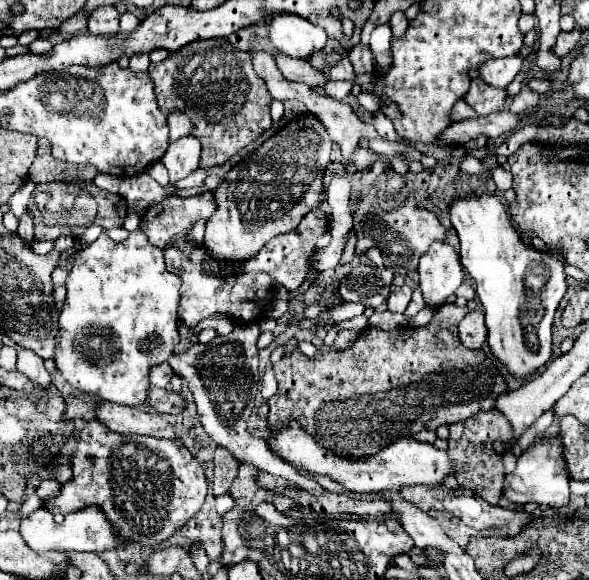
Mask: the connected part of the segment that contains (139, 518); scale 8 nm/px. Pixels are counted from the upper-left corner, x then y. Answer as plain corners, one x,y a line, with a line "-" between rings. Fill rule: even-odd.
99,420
87,422
79,438
73,454
73,482
63,484
59,496
45,500
45,508
53,514
97,504
121,536
155,546
179,532
201,510
207,496
205,470
179,440
113,434

